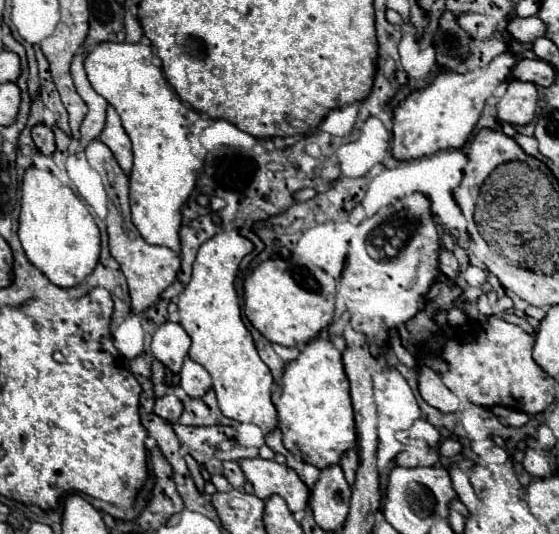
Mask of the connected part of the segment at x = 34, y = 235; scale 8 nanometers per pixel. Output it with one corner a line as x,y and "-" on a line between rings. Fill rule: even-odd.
30,167
22,181
22,205
18,237
28,259
60,287
72,287
86,279
100,257
100,229
88,205
50,171

